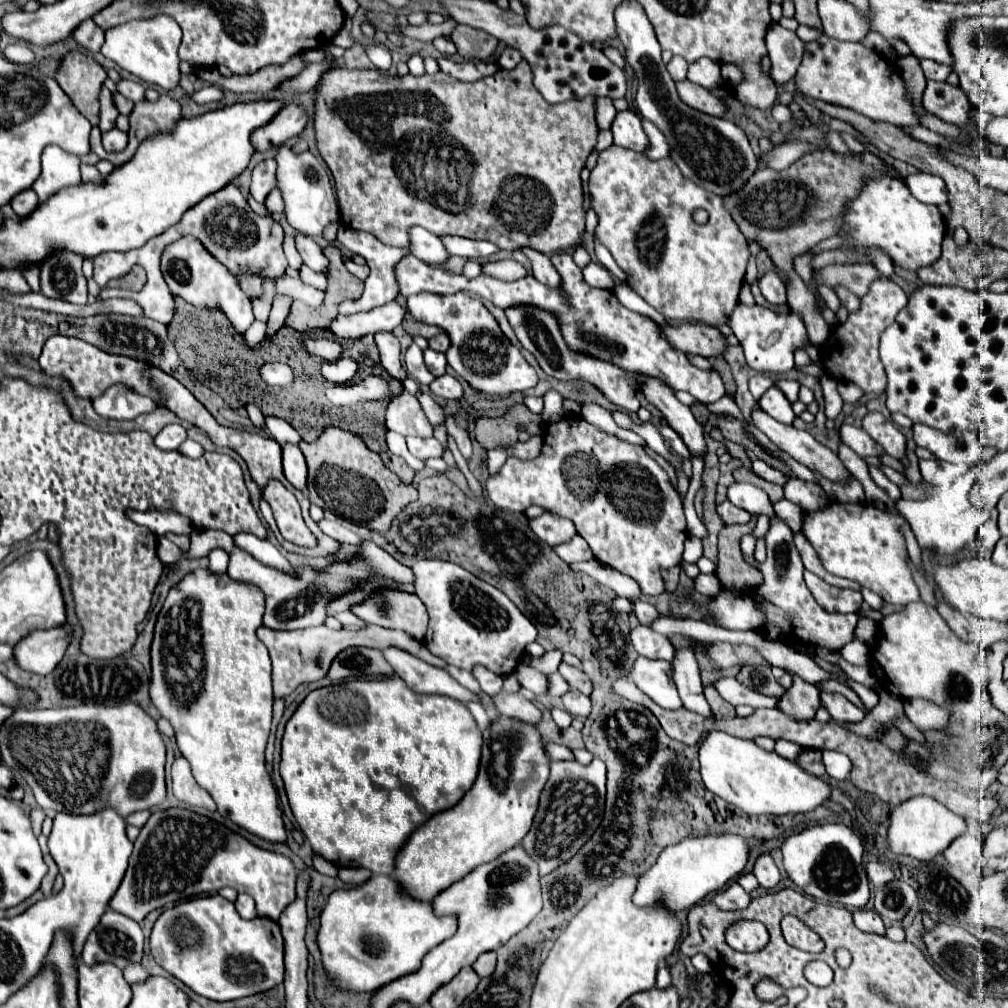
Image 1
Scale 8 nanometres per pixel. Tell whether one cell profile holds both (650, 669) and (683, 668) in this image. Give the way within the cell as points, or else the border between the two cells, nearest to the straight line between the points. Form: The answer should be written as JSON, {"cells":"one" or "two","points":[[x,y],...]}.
{"cells":"two","points":[[673,661],[674,682],[677,686],[679,697],[681,698],[683,707]]}

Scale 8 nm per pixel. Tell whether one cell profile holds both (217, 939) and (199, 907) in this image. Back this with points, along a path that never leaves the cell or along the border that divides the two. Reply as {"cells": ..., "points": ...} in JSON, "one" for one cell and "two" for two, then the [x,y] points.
{"cells":"one","points":[[208,921]]}

